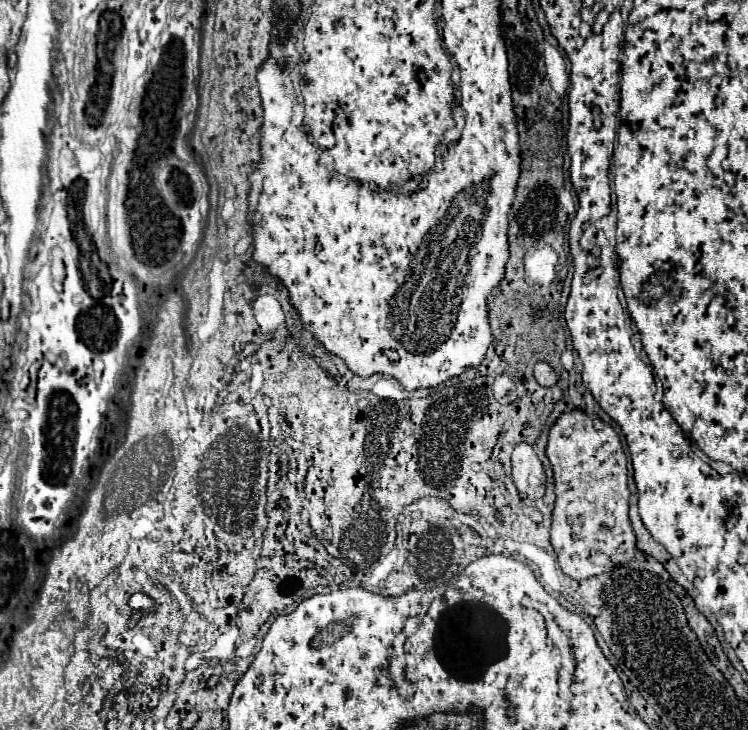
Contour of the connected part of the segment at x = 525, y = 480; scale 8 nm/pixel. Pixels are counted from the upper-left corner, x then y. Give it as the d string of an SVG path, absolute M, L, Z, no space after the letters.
M520 442L512 452L512 476L518 492L526 494L530 500L538 500L544 496L546 474L540 458L534 448L526 442Z

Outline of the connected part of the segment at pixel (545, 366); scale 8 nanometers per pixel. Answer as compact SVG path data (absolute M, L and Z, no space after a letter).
M538 362L534 366L534 378L540 386L554 386L558 382L558 374L554 372L554 368L548 362Z

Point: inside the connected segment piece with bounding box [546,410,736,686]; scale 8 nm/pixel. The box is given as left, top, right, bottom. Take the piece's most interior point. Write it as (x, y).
(582, 449)

